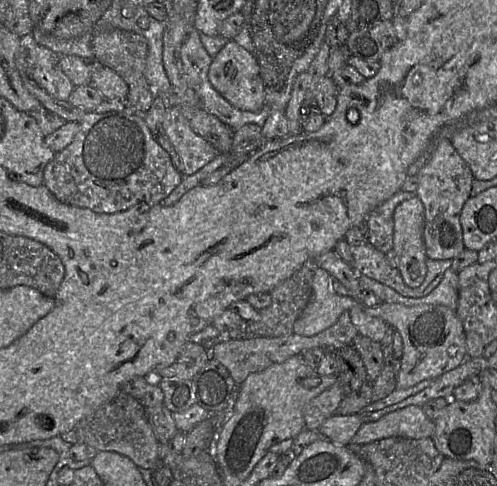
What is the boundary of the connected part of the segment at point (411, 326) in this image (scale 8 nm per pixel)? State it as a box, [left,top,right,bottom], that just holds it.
[363,302,467,389]

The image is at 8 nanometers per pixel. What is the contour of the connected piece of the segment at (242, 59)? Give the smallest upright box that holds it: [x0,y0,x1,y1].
[208,40,265,112]

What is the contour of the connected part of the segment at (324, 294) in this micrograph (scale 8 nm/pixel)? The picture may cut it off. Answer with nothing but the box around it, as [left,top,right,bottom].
[293,267,356,336]

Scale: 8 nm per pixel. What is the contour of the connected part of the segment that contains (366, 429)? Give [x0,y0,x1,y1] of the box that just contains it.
[351,405,435,445]

